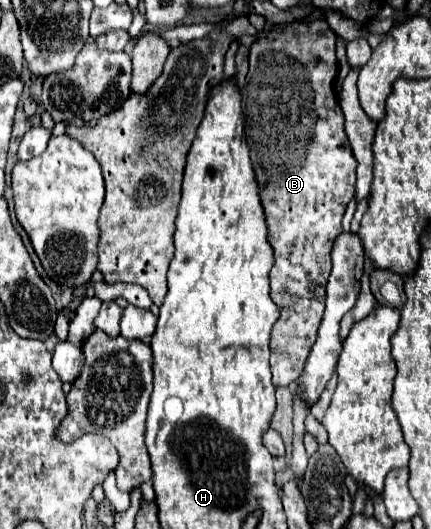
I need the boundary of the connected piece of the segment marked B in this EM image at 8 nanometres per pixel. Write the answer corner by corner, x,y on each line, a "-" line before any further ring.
312,22
308,24
288,24
286,28
264,28
262,32
256,32
260,36
258,42
252,44
250,48
250,70
246,76
246,82
242,86
242,108
244,108
244,116
246,116
246,140
248,140
248,148
250,148
250,160
254,166
254,174
256,174
256,182
260,188
260,198
262,198
262,206
264,206
264,214
266,214
266,224
268,224
268,242
274,250
274,266
270,270
270,296
274,300
274,304
280,308
280,318
272,328
272,338
270,338
270,360
272,360
272,374
274,374
274,384
276,386
288,386
292,382
298,380
298,376
304,370
306,358
310,354
312,342
316,340
316,332
318,326
322,322
322,314
324,314
324,300
326,300
326,280
330,274
330,250
332,250
332,242
338,238
340,234
340,220
346,212
348,202
354,198
356,194
356,158
352,154
348,136
344,132
344,114
342,108
338,104
338,96
334,90
334,78
336,78
336,34
330,30
328,24
324,22

